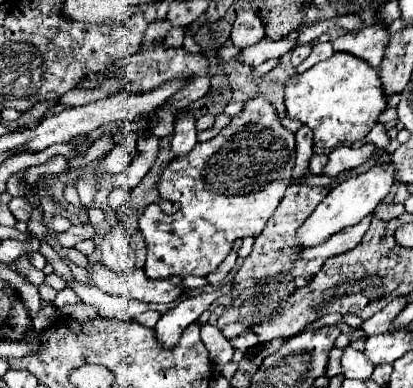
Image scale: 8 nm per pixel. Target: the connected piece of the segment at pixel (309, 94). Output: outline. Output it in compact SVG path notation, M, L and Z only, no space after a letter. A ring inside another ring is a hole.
M334 53L330 59L316 63L302 75L286 81L284 103L290 119L298 119L314 133L314 145L320 149L334 149L344 141L362 141L374 127L378 115L388 107L382 93L378 73L354 55Z

